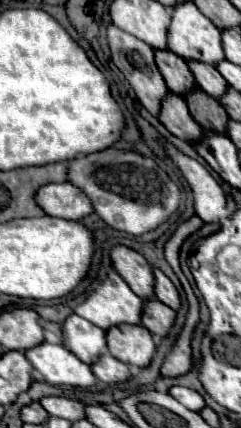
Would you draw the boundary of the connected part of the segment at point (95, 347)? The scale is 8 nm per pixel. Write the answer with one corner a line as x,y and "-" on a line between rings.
74,313
68,315
66,321
62,323
62,335
64,347
84,363
92,363
100,353
106,351
104,329
92,325
90,321

